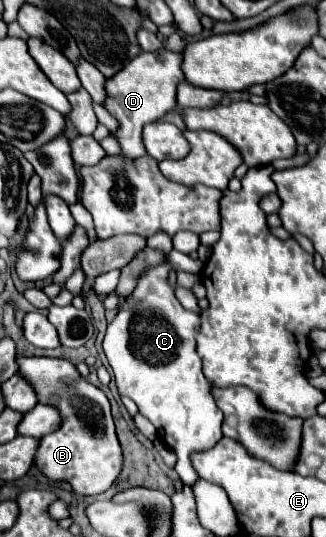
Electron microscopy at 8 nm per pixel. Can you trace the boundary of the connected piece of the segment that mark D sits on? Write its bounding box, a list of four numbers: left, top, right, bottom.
[104,52,184,158]

